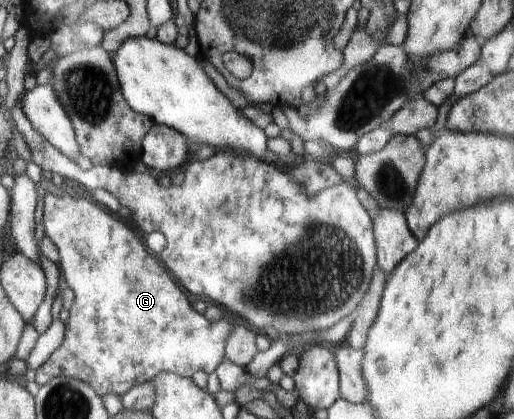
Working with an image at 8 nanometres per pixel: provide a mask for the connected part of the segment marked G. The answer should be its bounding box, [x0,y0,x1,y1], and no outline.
[36,189,233,398]

